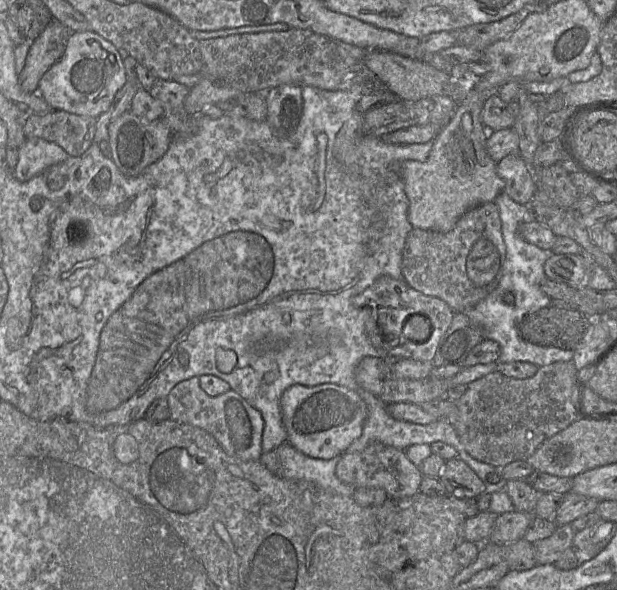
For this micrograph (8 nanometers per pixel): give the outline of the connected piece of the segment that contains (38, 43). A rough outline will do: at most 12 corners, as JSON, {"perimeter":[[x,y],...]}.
{"perimeter":[[52,19],[32,41],[19,85],[35,93],[71,32]]}

